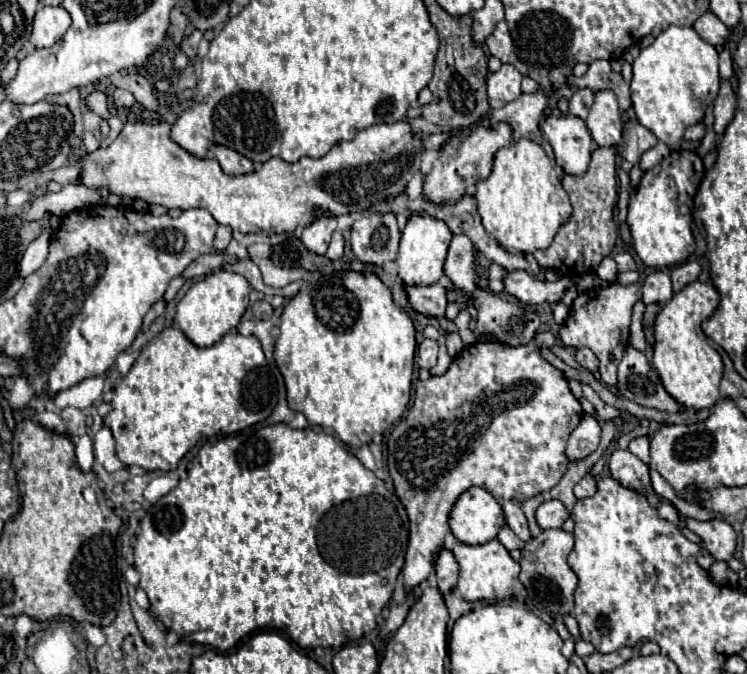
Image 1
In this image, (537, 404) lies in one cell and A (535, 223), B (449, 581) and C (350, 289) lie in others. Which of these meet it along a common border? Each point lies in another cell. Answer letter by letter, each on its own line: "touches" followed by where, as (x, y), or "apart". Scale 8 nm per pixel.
A: apart
B: touches (437, 557)
C: touches (406, 408)

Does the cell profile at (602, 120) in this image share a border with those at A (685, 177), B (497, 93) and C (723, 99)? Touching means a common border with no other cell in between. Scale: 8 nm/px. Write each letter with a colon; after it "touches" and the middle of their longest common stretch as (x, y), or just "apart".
A: apart
B: apart
C: apart

